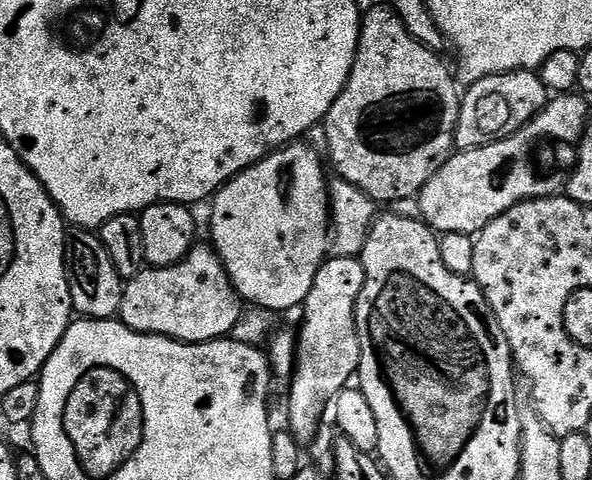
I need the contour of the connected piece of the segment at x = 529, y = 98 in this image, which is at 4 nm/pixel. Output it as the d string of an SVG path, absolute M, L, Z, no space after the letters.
M515 70L498 76L486 76L471 83L467 89L460 99L460 115L456 125L457 151L482 148L506 140L540 115L550 101L550 92L546 84L542 84L536 70Z

